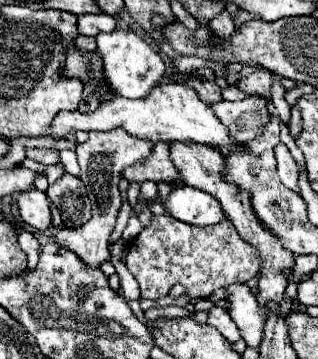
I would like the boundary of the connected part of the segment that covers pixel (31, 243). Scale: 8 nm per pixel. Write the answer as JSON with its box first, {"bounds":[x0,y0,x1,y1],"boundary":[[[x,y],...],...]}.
{"bounds":[17,226,41,268],"boundary":[[[19,226],[17,238],[19,238],[19,246],[23,248],[23,252],[25,252],[27,258],[29,258],[27,268],[35,268],[35,266],[37,266],[37,260],[39,260],[39,254],[41,254],[41,244],[39,244],[39,240],[37,240],[35,234],[33,234],[29,228],[25,228],[25,226]]]}

